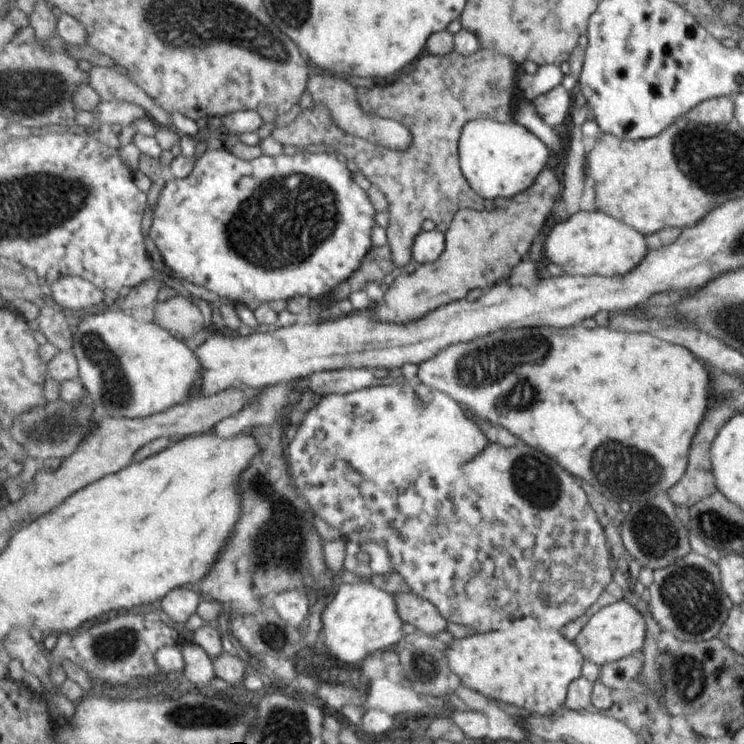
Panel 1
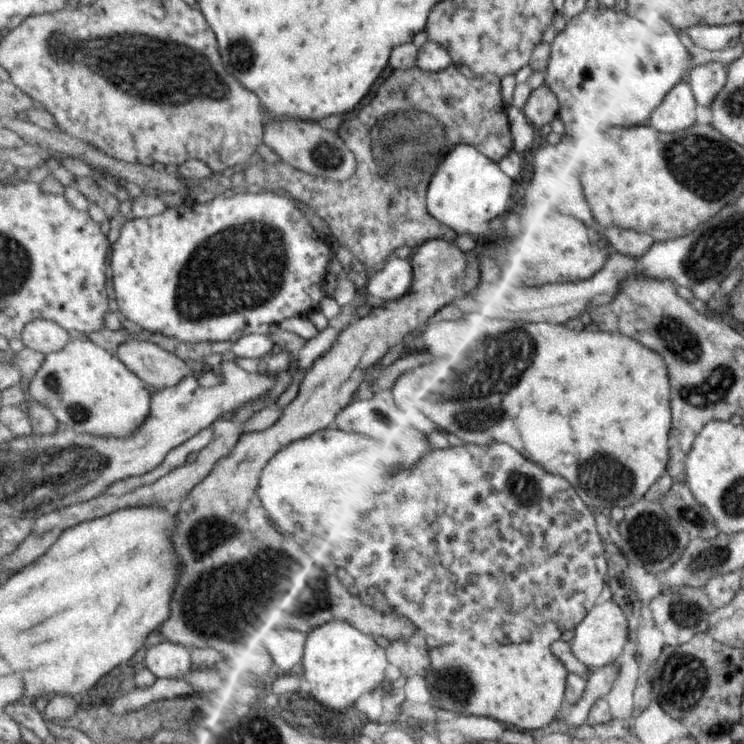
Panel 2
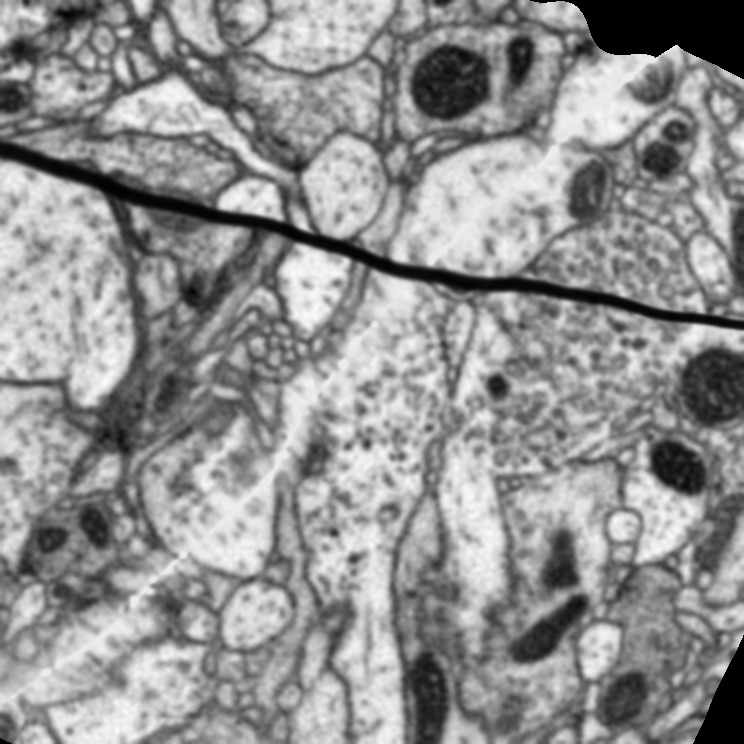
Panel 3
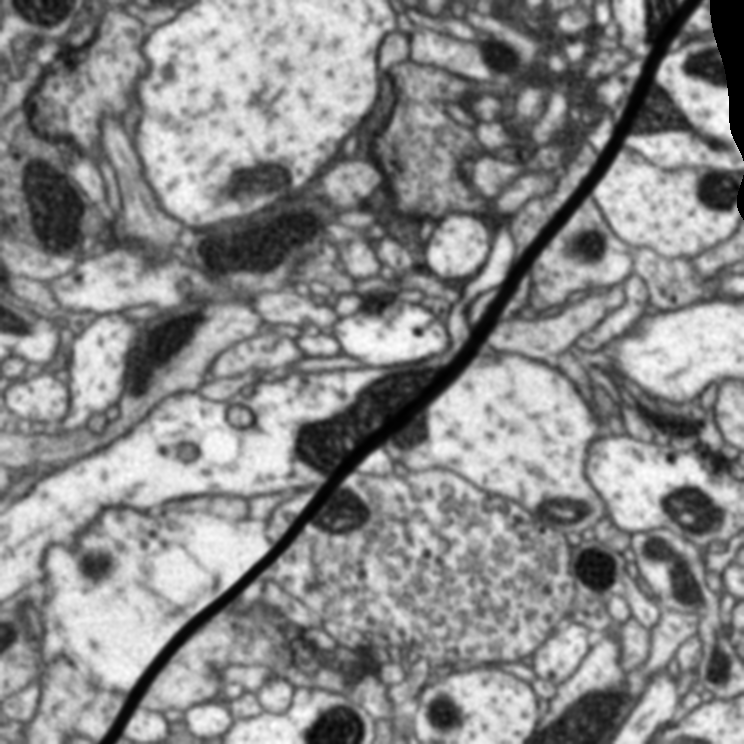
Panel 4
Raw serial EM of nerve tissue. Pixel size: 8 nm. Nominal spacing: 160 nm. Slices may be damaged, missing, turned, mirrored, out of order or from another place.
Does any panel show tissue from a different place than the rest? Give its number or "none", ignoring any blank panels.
none

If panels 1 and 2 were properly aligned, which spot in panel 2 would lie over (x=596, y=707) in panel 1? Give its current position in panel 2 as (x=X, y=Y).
(x=596, y=710)

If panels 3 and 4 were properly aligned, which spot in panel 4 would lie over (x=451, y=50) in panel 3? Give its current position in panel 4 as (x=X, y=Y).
(x=662, y=330)

